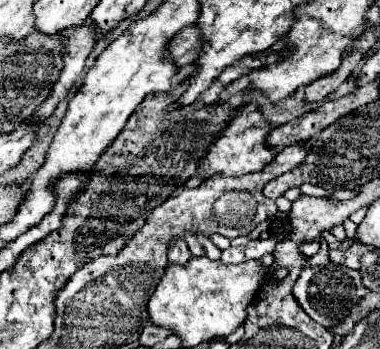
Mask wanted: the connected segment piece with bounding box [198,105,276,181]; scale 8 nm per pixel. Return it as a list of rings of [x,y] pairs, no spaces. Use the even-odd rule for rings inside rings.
[[[256,105],[242,107],[236,113],[236,117],[228,123],[228,127],[220,133],[220,137],[212,143],[212,147],[208,147],[206,155],[198,161],[198,177],[204,181],[214,175],[240,177],[246,173],[262,171],[276,155],[274,151],[268,151],[268,147],[264,147],[264,139],[270,129],[272,127],[268,127],[268,121],[262,117],[262,113],[256,109]]]

